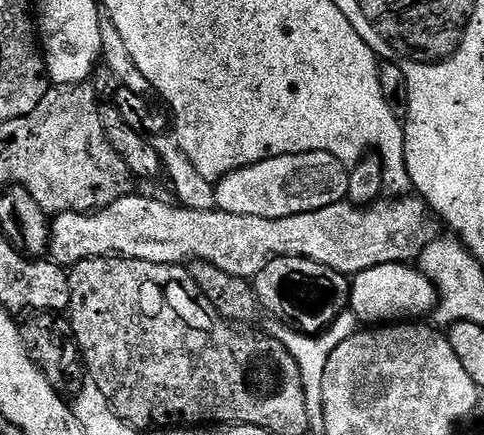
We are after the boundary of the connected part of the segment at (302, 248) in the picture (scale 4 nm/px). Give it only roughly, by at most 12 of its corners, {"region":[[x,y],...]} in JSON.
{"region":[[131,192],[53,215],[48,254],[201,260],[247,280],[300,256],[355,276],[411,263],[421,198],[261,218]]}

